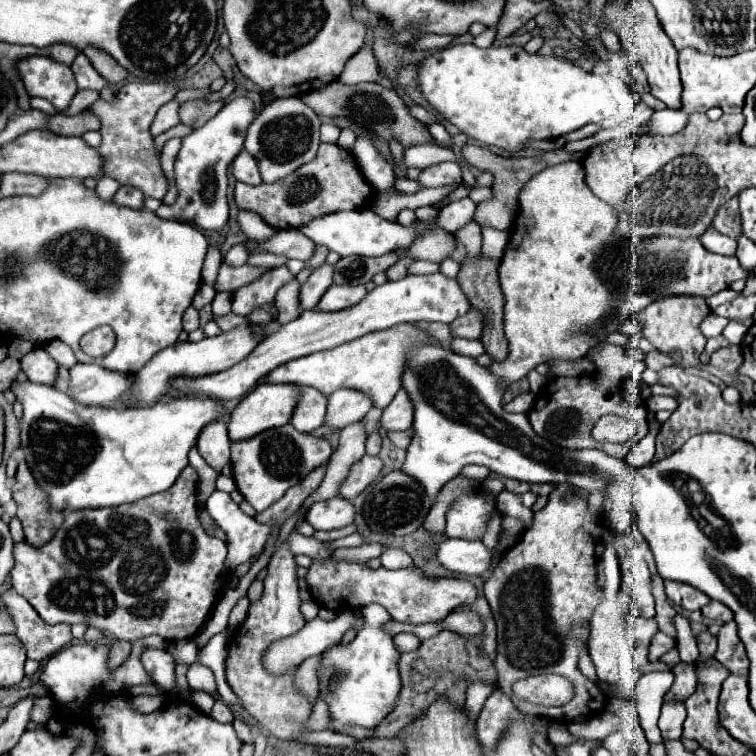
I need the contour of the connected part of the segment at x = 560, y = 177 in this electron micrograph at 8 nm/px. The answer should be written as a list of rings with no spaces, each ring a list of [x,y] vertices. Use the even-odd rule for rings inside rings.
[[[565,162],[565,164],[557,164],[557,166],[549,166],[545,170],[541,170],[539,174],[535,174],[519,192],[519,214],[515,216],[513,222],[513,230],[511,230],[511,238],[507,244],[507,250],[501,258],[499,264],[499,284],[505,296],[505,336],[509,342],[509,356],[503,362],[491,362],[491,366],[487,366],[487,370],[491,370],[495,376],[499,376],[503,380],[503,386],[509,386],[521,378],[525,378],[537,364],[547,362],[549,358],[563,358],[563,360],[575,360],[581,358],[589,352],[591,346],[595,346],[597,342],[601,342],[607,334],[617,332],[625,320],[633,318],[633,314],[637,314],[639,310],[643,310],[647,304],[655,302],[659,296],[665,294],[689,294],[689,296],[703,296],[709,298],[725,288],[729,288],[731,282],[739,280],[739,278],[749,278],[749,272],[739,264],[737,256],[719,256],[713,252],[707,252],[699,240],[681,240],[681,238],[667,238],[667,236],[659,236],[659,238],[651,238],[649,244],[647,240],[641,240],[639,244],[639,254],[637,254],[637,246],[631,240],[625,238],[617,238],[615,232],[617,226],[617,214],[613,208],[609,208],[609,204],[605,204],[603,200],[597,200],[595,194],[587,188],[585,184],[585,172],[583,166],[579,162]]]

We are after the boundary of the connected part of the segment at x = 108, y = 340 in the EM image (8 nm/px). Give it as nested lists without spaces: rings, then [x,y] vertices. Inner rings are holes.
[[[99,326],[83,336],[83,352],[97,358],[113,350],[113,330],[109,326]]]

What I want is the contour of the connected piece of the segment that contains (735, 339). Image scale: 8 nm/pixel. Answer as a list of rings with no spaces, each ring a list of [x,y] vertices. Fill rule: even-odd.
[[[729,322],[727,328],[723,330],[723,336],[731,342],[731,344],[741,344],[743,336],[745,336],[745,326],[739,322]]]

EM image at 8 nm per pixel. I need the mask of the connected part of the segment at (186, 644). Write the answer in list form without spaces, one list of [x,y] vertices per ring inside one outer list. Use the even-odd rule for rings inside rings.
[[[179,640],[179,642],[171,642],[167,646],[167,652],[171,652],[171,656],[175,658],[177,664],[185,664],[191,666],[197,662],[197,646],[193,640]]]

